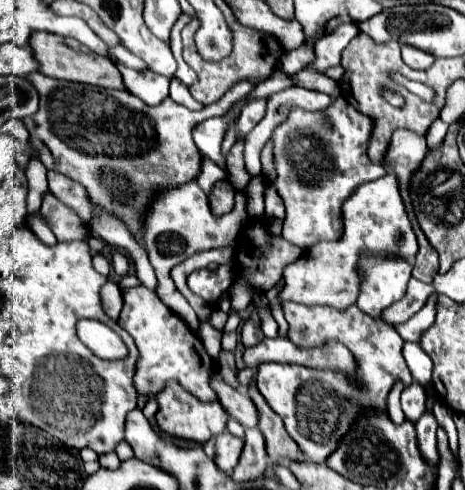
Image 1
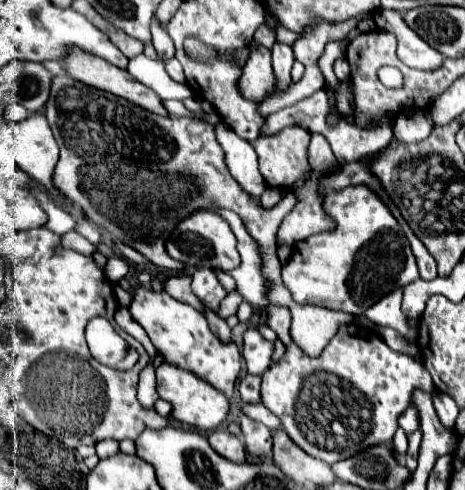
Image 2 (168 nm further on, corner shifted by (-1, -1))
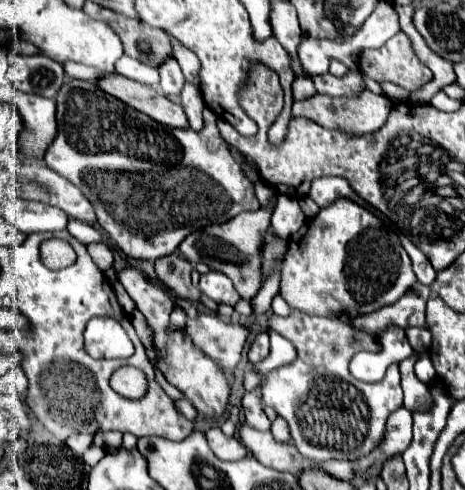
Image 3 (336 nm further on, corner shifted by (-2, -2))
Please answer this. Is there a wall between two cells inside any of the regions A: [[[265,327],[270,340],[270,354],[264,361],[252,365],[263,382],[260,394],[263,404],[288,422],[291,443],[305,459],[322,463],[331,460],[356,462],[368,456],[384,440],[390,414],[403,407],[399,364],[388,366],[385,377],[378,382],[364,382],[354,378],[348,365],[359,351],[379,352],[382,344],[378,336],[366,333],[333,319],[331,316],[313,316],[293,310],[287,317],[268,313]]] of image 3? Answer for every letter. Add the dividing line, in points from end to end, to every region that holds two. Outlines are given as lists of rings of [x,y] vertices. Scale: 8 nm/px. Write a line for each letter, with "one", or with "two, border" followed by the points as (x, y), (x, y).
A: two, border (266, 328), (281, 334), (294, 348), (295, 355), (289, 362), (270, 370), (263, 377)

